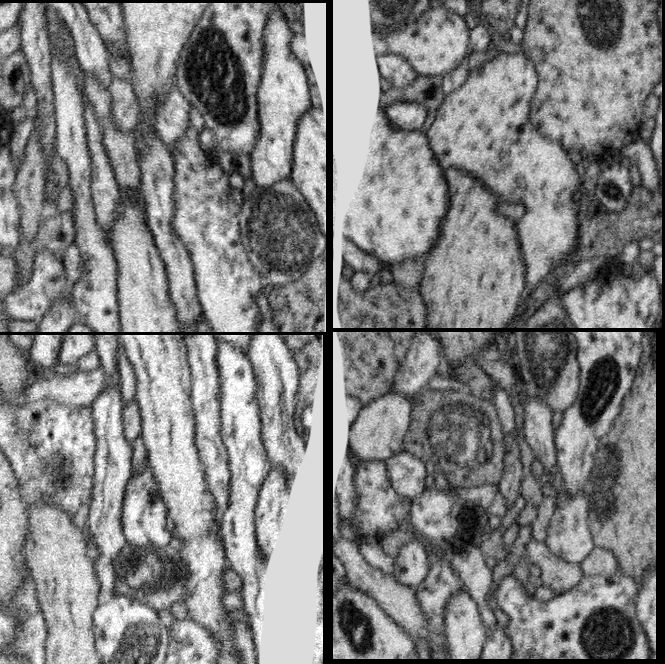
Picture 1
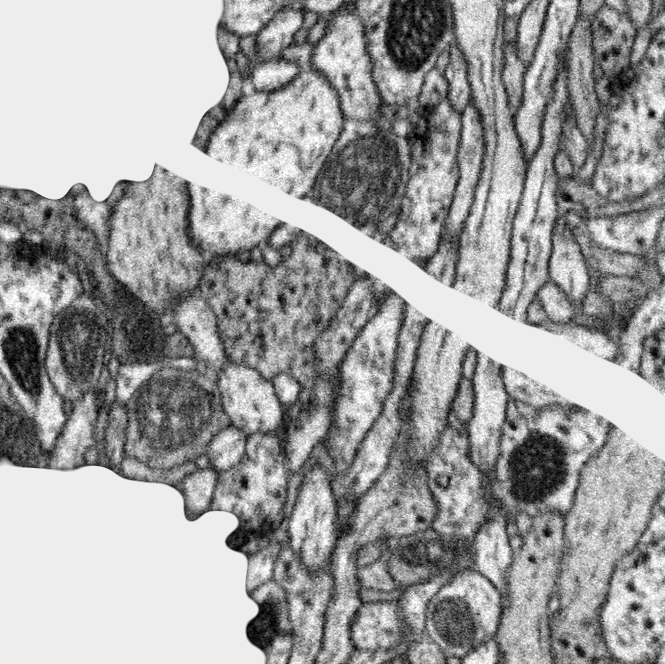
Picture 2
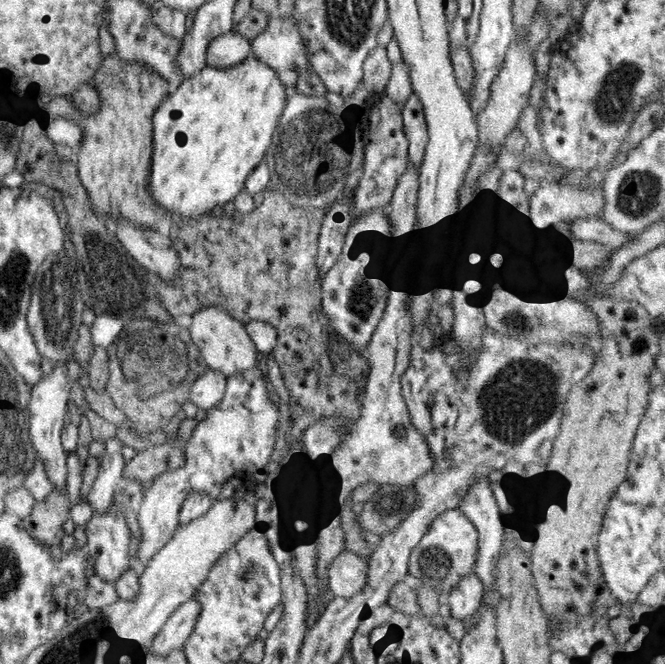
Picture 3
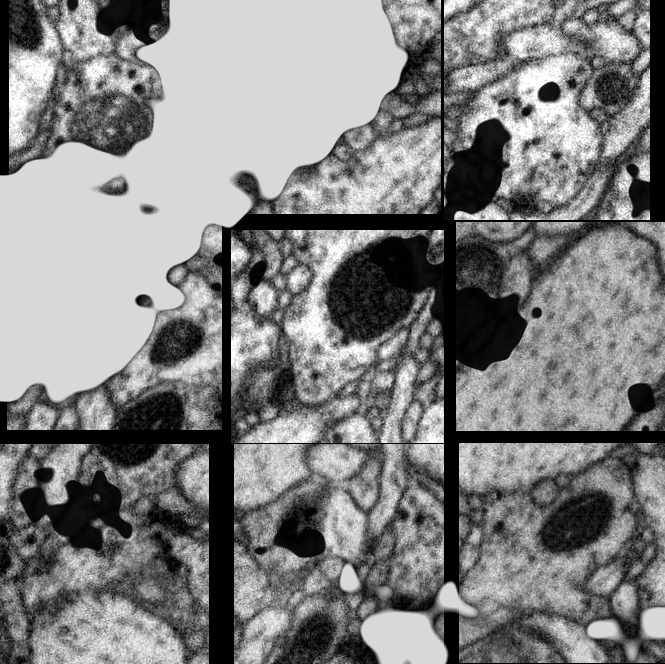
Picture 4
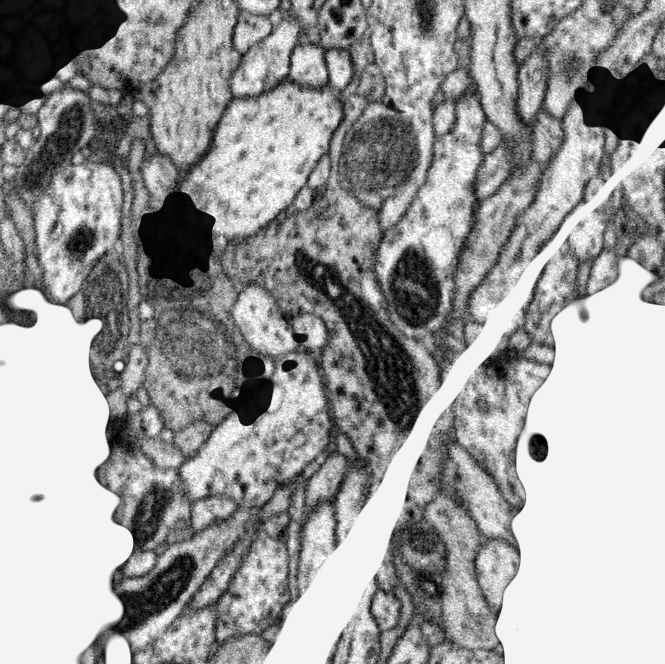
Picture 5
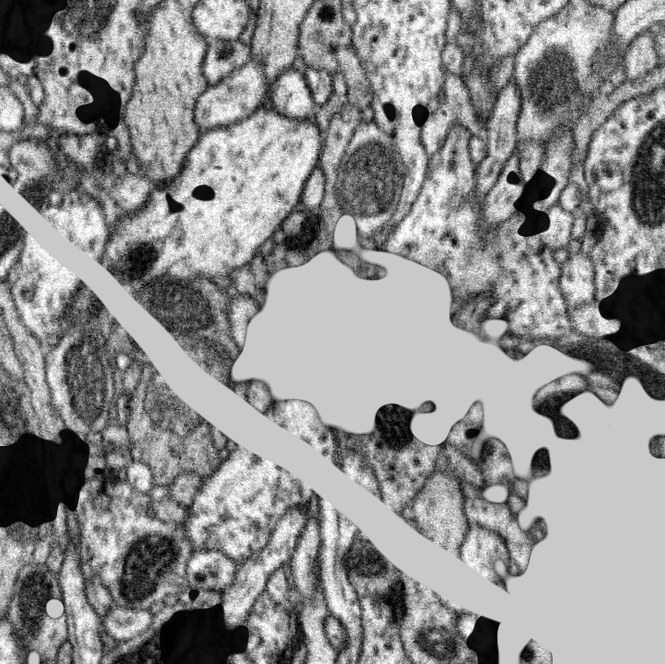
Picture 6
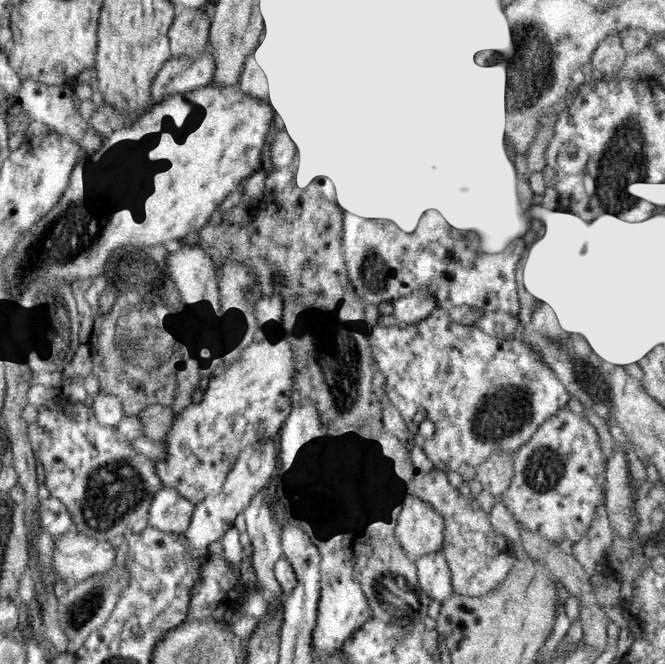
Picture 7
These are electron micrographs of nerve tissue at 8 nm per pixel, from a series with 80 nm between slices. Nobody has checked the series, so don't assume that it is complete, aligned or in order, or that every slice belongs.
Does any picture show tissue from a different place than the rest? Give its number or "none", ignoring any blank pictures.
4

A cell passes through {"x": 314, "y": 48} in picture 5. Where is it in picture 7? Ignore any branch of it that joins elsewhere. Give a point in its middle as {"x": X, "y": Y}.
{"x": 258, "y": 82}

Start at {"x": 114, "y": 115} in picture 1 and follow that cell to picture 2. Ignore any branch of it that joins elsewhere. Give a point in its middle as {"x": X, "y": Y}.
{"x": 514, "y": 71}

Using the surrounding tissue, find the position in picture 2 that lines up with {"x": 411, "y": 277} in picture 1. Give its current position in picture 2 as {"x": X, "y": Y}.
{"x": 220, "y": 258}

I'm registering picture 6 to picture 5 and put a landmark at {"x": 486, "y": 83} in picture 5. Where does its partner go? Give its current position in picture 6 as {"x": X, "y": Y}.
{"x": 473, "y": 96}

